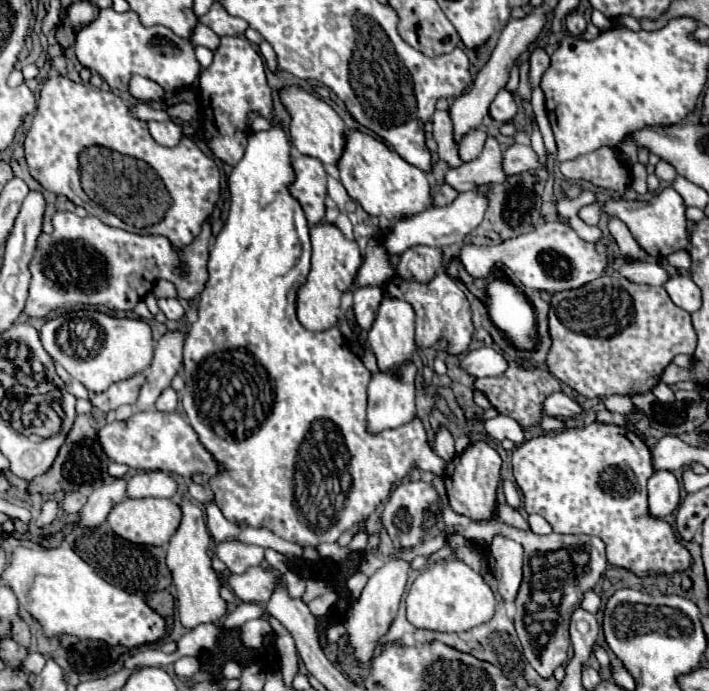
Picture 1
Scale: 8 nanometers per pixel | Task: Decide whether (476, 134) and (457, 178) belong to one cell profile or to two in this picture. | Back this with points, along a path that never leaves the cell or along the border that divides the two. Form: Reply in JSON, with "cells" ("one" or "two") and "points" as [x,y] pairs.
{"cells":"two","points":[[462,162],[473,162],[475,161],[475,159],[478,159],[481,156],[481,153],[483,152],[488,137]]}

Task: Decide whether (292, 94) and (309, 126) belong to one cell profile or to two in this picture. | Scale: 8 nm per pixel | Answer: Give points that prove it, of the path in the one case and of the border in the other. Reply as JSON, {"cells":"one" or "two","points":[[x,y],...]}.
{"cells":"one","points":[[313,115]]}

